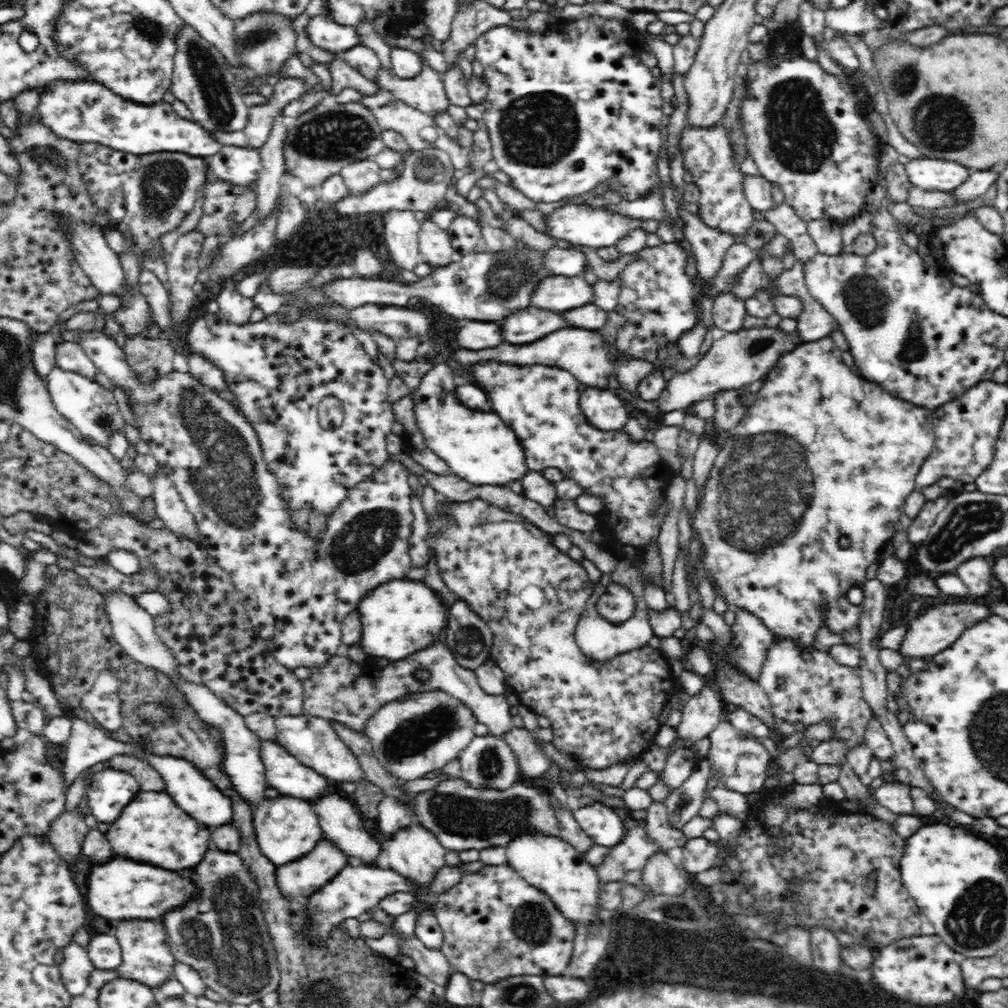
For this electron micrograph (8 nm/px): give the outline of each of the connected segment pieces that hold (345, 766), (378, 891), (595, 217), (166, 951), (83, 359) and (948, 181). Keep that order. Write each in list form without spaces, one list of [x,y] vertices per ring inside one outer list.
[[[303,714],[302,716],[279,716],[275,718],[277,728],[277,740],[292,756],[295,756],[302,764],[313,768],[318,774],[325,776],[333,783],[341,784],[343,782],[362,782],[366,779],[366,773],[362,768],[361,760],[356,753],[345,743],[345,740],[335,728],[332,722],[318,716]]]
[[[347,863],[331,878],[327,884],[319,888],[306,904],[316,919],[315,934],[318,938],[326,938],[331,932],[332,924],[343,922],[348,917],[360,916],[363,912],[377,907],[378,902],[388,894],[394,892],[407,892],[407,884],[403,878],[396,875],[392,869],[382,869],[366,865],[352,866]]]
[[[565,204],[547,216],[548,234],[557,239],[566,240],[572,244],[596,248],[608,248],[615,245],[620,239],[625,237],[631,230],[644,228],[650,233],[655,233],[659,223],[655,219],[639,219],[629,214],[620,214],[614,210],[608,210],[605,206],[596,207],[592,204]]]
[[[127,917],[120,920],[116,926],[115,938],[120,947],[120,961],[114,968],[96,968],[91,974],[91,984],[100,988],[116,979],[135,980],[146,987],[158,988],[164,982],[173,978],[175,960],[167,944],[167,935],[163,931],[162,923],[153,917]]]
[[[70,341],[54,342],[54,360],[56,366],[67,371],[85,373],[86,376],[94,376],[96,368],[93,360],[86,354],[81,343]]]
[[[919,157],[905,164],[911,185],[930,191],[950,193],[972,174],[972,168],[952,160]]]

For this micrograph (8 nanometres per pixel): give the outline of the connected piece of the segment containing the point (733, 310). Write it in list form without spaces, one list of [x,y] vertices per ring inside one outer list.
[[[718,292],[714,295],[712,318],[715,326],[728,332],[742,330],[742,322],[747,310],[745,303],[730,292]]]

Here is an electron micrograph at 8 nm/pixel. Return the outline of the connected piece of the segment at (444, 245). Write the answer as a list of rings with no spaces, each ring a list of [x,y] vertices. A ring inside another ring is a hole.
[[[431,218],[421,222],[417,243],[420,259],[432,267],[445,267],[457,259],[450,235]]]

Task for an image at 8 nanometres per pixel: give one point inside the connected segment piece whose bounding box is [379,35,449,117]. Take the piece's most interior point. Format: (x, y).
(426, 91)

